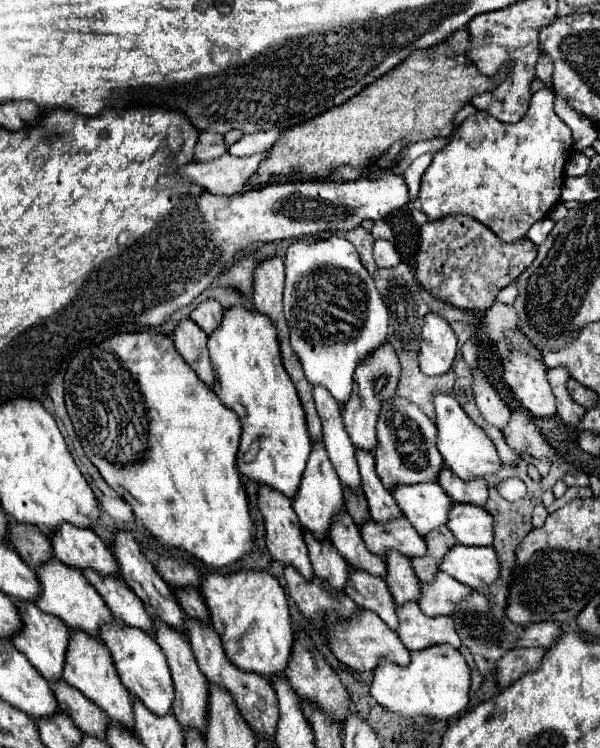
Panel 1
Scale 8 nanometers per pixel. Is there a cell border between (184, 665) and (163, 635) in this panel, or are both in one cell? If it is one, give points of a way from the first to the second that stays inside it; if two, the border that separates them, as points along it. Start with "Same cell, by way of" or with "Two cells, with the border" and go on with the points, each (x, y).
Same cell, by way of (183, 653)

